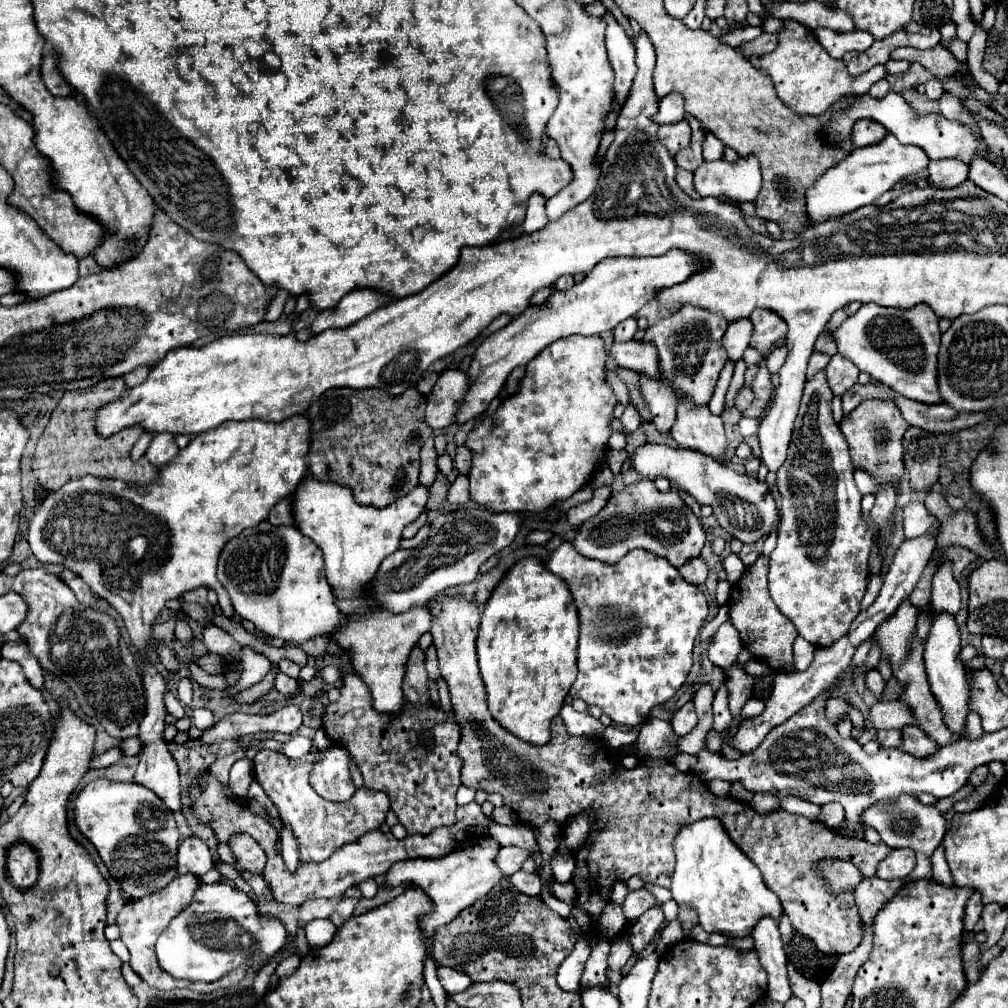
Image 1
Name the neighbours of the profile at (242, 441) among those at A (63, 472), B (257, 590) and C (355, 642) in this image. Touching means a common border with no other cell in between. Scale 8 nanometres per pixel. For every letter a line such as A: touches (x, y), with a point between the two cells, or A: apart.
A: touches (106, 478)
B: touches (218, 559)
C: touches (299, 484)

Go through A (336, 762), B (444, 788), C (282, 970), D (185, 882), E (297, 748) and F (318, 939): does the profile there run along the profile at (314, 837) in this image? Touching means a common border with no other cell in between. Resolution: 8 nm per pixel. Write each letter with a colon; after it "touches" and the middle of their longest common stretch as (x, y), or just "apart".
A: touches (319, 794)
B: touches (382, 792)
C: apart
D: apart
E: touches (292, 758)
F: apart

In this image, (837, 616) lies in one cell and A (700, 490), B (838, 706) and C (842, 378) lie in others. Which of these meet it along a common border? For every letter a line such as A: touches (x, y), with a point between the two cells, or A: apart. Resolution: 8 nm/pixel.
A: touches (781, 519)
B: apart
C: touches (828, 382)

